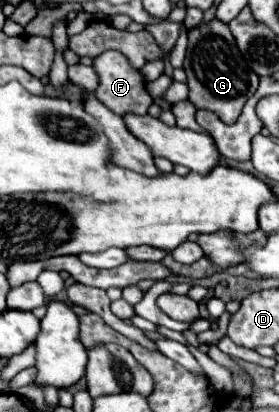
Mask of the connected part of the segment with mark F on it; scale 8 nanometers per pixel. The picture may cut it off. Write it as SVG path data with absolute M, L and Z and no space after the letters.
M104 51L102 55L94 57L92 63L96 75L98 75L98 89L96 97L114 113L124 115L124 113L148 113L148 107L152 105L152 95L146 91L146 81L142 79L142 73L128 63L128 57L122 55L120 51Z

